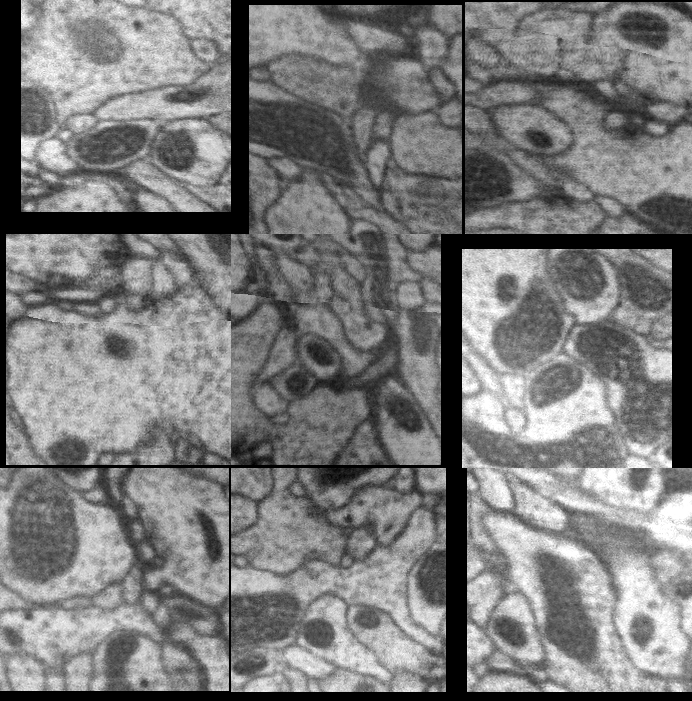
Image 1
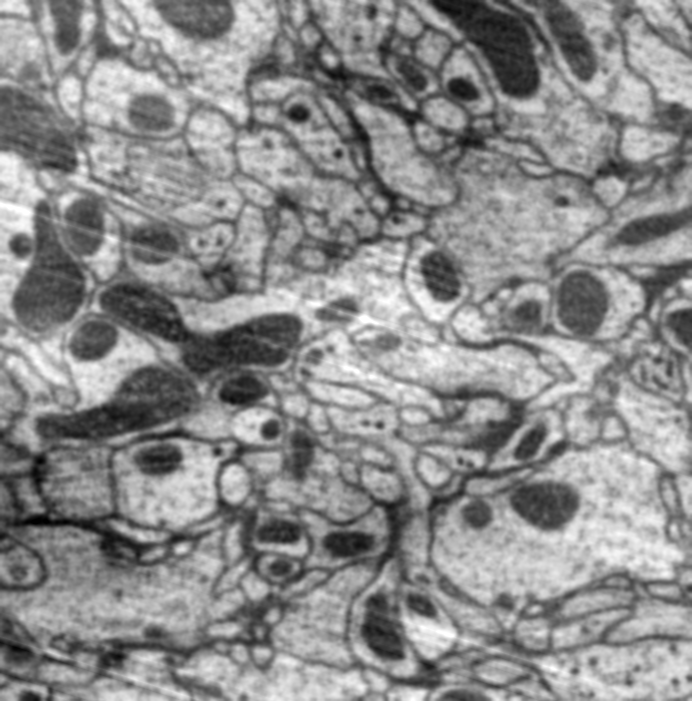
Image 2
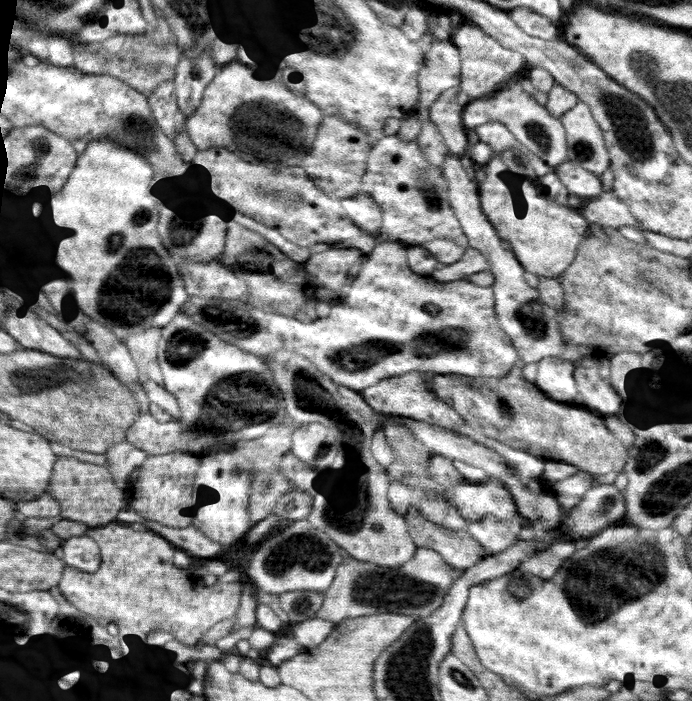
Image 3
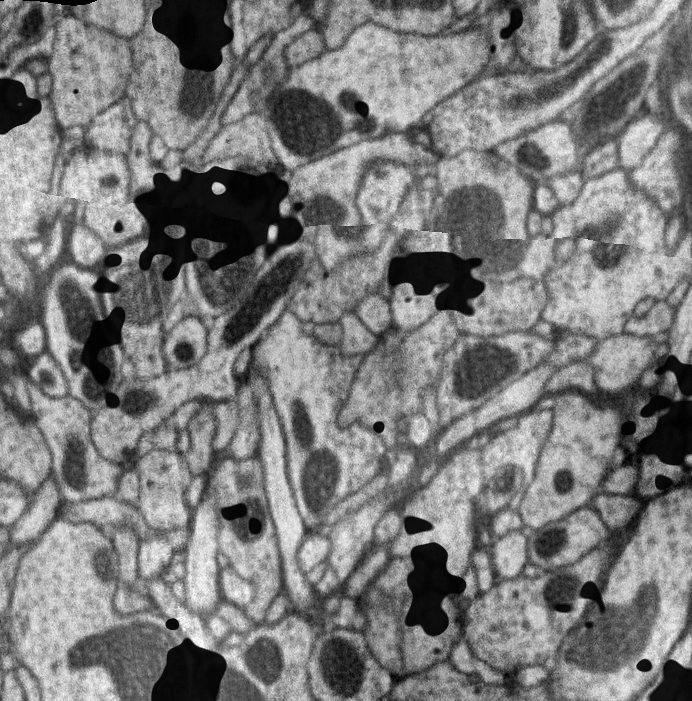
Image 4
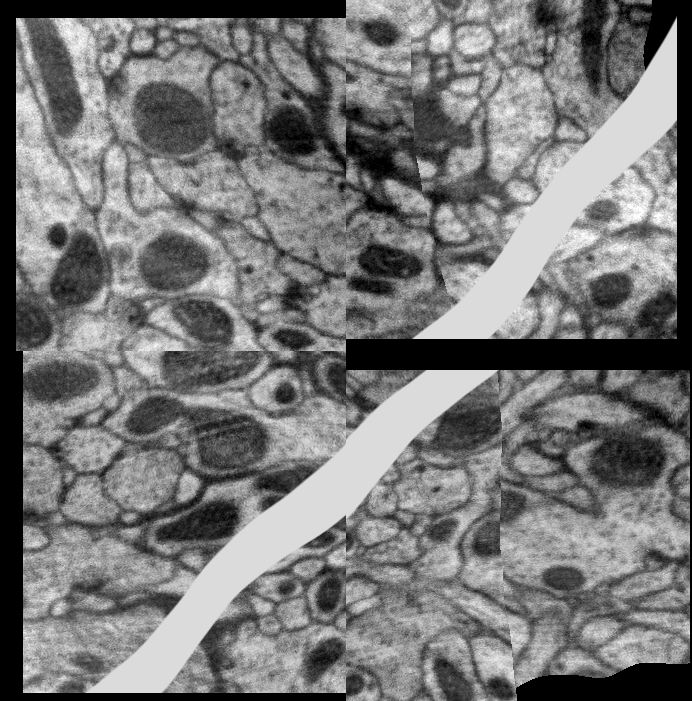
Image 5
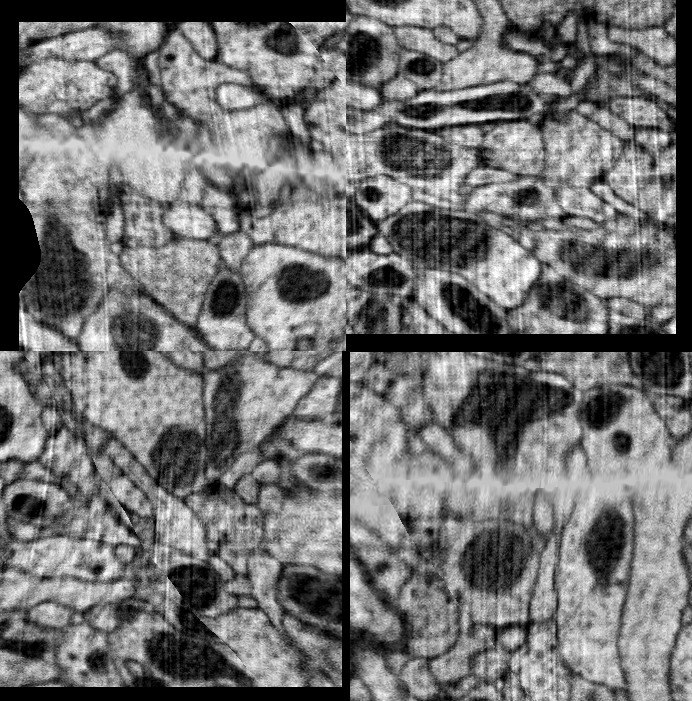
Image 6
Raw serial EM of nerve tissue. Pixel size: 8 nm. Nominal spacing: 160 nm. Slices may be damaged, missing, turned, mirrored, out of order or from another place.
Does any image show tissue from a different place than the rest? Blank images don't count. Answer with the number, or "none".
none

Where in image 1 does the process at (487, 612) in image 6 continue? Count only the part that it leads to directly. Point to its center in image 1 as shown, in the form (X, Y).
(420, 146)

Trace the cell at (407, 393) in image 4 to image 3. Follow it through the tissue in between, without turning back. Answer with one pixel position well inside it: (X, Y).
(363, 211)

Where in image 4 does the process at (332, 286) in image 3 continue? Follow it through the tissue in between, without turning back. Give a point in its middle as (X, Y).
(374, 312)

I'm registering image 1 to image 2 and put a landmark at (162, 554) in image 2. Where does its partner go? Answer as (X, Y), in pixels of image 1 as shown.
(681, 126)

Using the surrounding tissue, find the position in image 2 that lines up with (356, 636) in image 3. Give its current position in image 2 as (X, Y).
(334, 589)

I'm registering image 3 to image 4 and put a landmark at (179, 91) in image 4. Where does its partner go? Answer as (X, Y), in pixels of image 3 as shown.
(101, 405)

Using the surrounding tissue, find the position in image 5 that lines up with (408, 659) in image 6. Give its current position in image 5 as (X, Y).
(249, 52)

